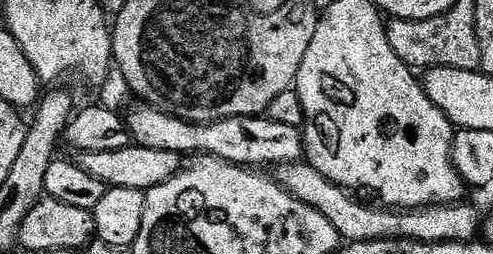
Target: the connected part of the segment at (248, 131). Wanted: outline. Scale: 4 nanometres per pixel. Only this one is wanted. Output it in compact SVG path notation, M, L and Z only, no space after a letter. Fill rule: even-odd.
M139 103L136 106L135 110L132 108L126 114L125 120L127 129L131 133L132 142L141 147L157 147L157 151L173 151L180 155L188 155L187 153L195 153L191 155L206 155L216 157L222 161L228 161L230 165L241 165L244 167L263 167L259 165L274 167L276 165L284 165L285 163L293 163L294 161L302 161L305 157L303 152L303 134L300 127L288 127L285 123L273 123L273 119L269 119L265 115L258 117L234 117L233 119L221 119L220 121L205 123L204 125L194 125L188 121L177 119L168 113L163 113L161 110L155 109L152 105L146 103Z

